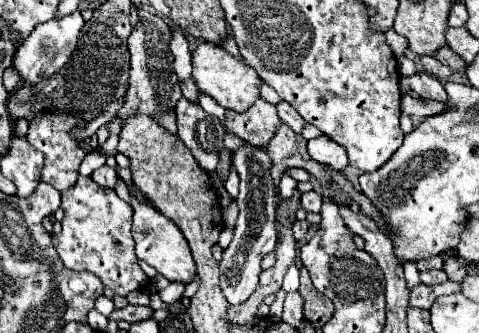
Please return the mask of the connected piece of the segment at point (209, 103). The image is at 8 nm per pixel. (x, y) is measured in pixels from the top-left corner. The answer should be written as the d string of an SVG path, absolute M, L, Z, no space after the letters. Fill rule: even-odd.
M199 94L199 104L207 110L207 112L211 112L213 116L217 116L219 120L221 121L225 131L227 132L227 129L225 127L225 109L221 108L211 96L205 96L205 94Z

